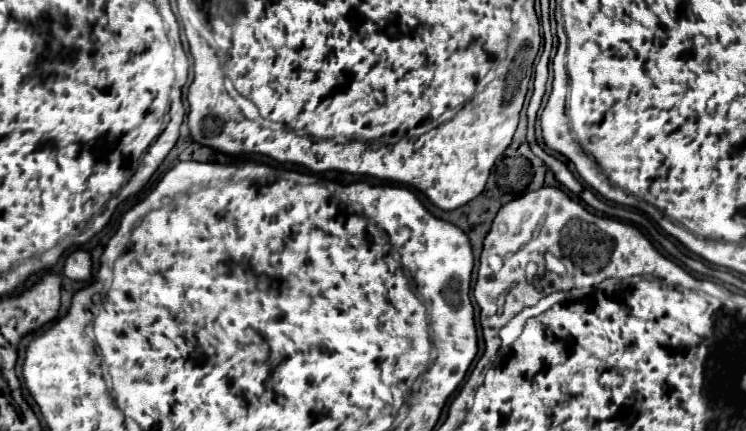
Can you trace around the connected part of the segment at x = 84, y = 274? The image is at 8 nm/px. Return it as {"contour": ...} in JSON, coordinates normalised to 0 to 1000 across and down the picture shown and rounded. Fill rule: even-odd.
{"contour":[[[99,580],[86,608],[86,640],[94,650],[118,650],[123,640],[123,603],[115,580]]]}

